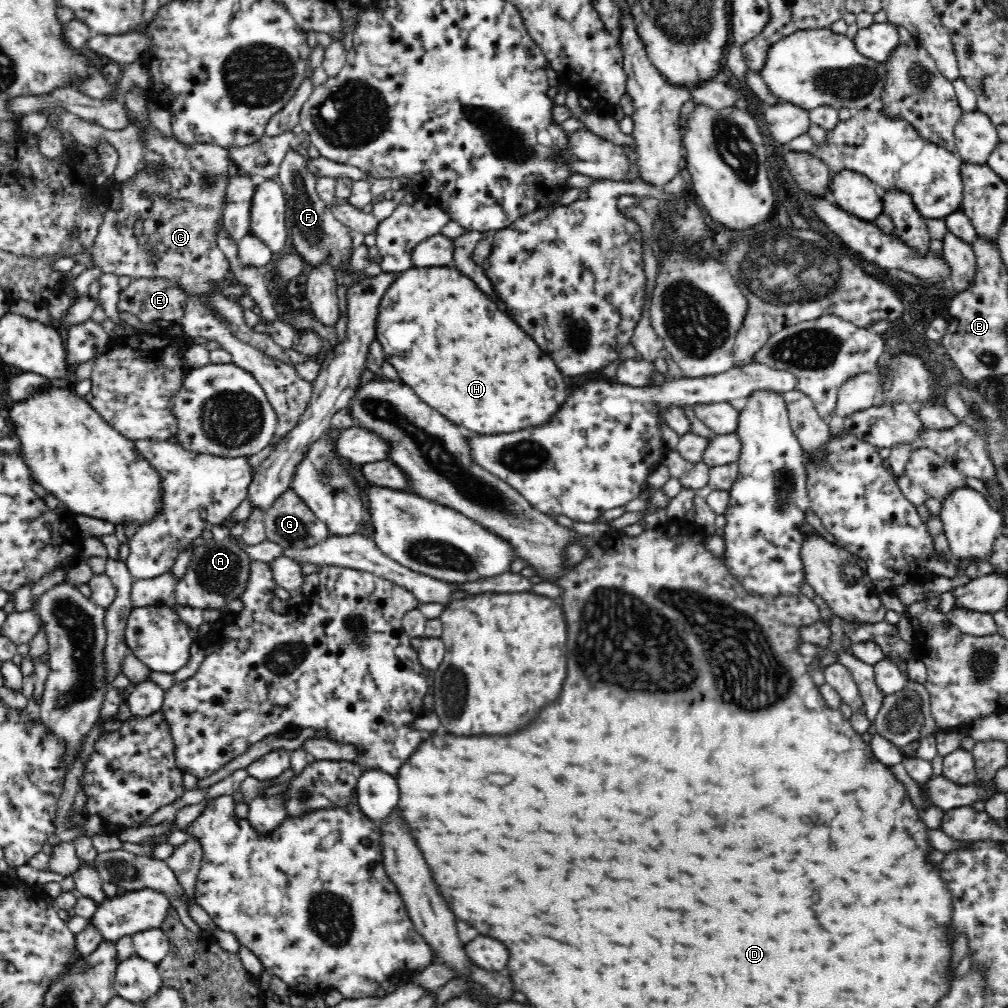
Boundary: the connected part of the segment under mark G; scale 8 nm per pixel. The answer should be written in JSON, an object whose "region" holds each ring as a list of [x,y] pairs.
{"region":[[[290,489],[265,510],[264,521],[267,539],[284,549],[310,548],[330,536],[327,525]]]}

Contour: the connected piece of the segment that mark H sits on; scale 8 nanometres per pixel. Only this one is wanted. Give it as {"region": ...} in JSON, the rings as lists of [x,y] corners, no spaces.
{"region":[[[416,267],[408,268],[404,272],[397,275],[388,290],[382,296],[380,308],[378,308],[378,342],[384,348],[386,358],[390,360],[390,364],[398,370],[398,376],[402,382],[406,382],[410,388],[416,390],[416,394],[430,404],[432,408],[436,408],[438,412],[442,412],[446,418],[450,418],[452,422],[456,422],[458,426],[468,428],[470,432],[478,432],[478,434],[508,434],[508,432],[518,432],[518,430],[526,430],[532,426],[544,426],[548,424],[560,410],[560,406],[566,402],[568,398],[568,386],[564,384],[564,376],[560,374],[560,370],[556,368],[554,360],[542,352],[538,348],[538,344],[514,322],[510,320],[494,302],[493,298],[482,292],[477,284],[464,273],[461,273],[456,267]]]}

